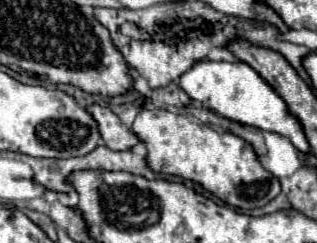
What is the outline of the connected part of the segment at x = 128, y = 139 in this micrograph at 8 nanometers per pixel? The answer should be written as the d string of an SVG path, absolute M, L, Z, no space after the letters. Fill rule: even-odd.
M88 105L86 111L98 123L98 131L100 131L100 137L104 139L106 147L110 147L114 151L126 151L138 143L138 137L134 137L134 133L126 125L122 125L118 115L114 115L108 107Z

